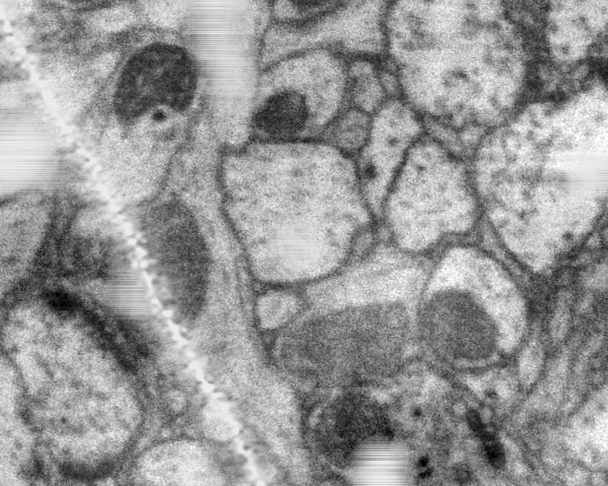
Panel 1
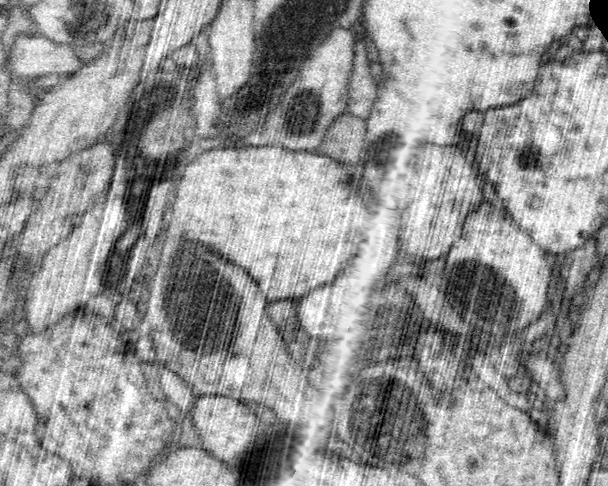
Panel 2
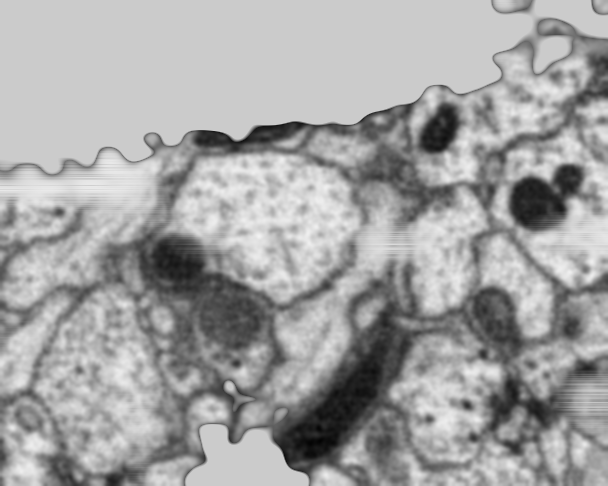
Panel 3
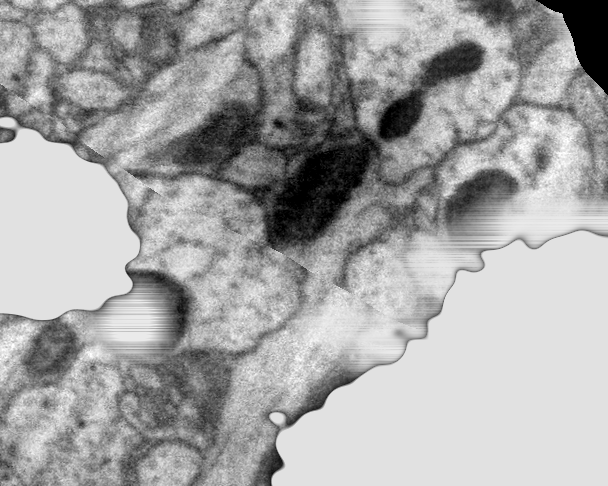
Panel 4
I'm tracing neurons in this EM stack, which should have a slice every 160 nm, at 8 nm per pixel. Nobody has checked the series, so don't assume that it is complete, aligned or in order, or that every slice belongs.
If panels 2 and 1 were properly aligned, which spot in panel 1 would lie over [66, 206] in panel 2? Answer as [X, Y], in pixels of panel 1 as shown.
[68, 184]

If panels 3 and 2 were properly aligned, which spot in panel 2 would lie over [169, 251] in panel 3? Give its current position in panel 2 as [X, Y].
[144, 253]

